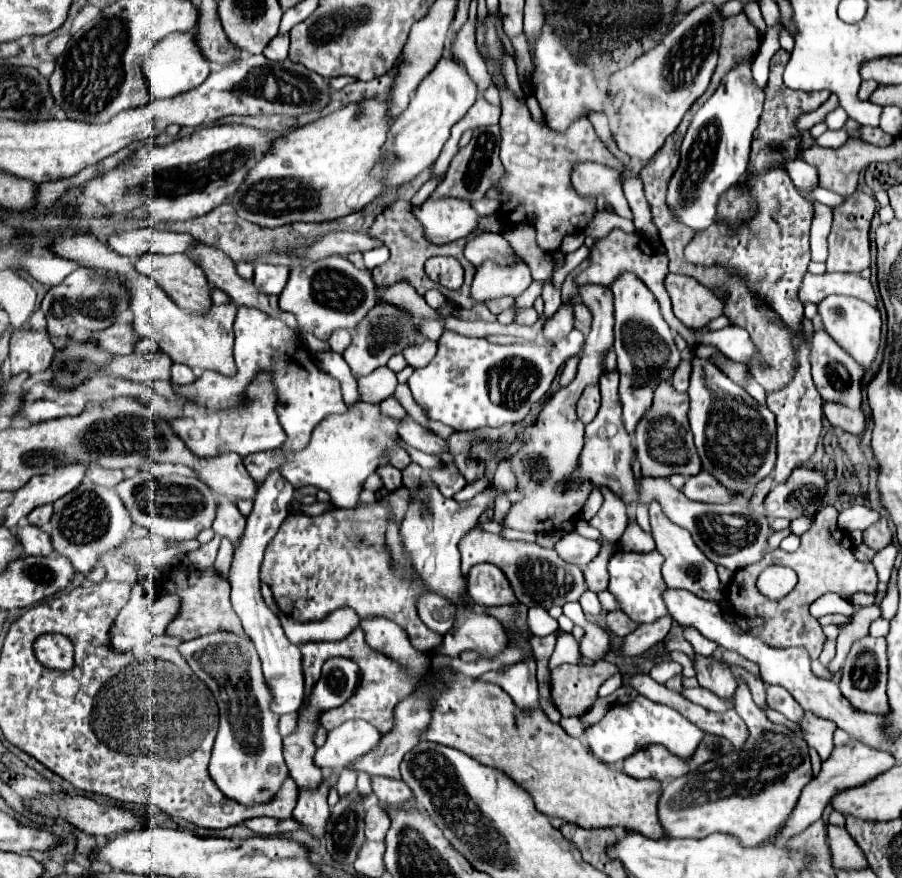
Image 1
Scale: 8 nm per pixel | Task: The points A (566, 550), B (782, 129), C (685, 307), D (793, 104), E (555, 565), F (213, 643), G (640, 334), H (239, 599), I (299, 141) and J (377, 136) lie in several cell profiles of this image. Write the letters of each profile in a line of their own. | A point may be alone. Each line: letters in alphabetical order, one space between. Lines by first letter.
A
B D
C
E
F
G
H
I J

